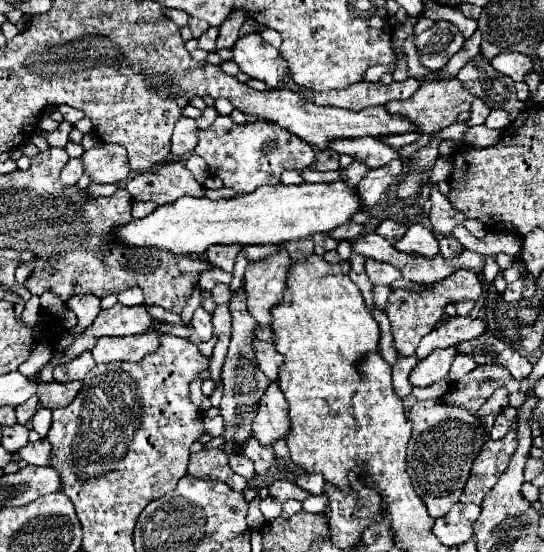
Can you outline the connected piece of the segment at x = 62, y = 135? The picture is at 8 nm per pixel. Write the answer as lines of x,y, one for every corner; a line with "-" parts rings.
62,122
54,132
46,132
46,130
36,130
34,134
40,134
40,136
44,136
46,138
46,142
48,142
48,146
66,146
68,144
68,134
70,134
70,130
72,130
72,124
68,124
68,122

